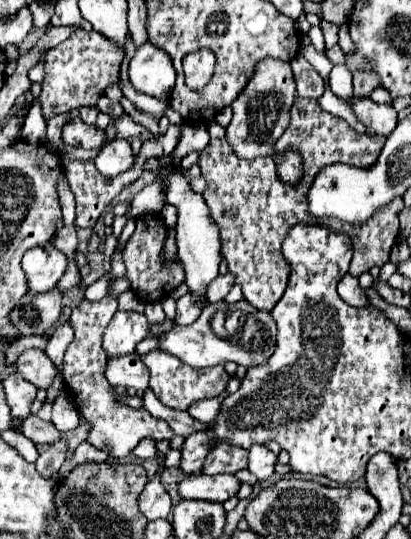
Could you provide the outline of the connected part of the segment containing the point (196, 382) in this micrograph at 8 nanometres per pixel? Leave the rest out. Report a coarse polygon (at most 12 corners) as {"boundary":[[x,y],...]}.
{"boundary":[[160,349],[142,357],[150,389],[172,409],[218,397],[222,367],[194,369]]}

